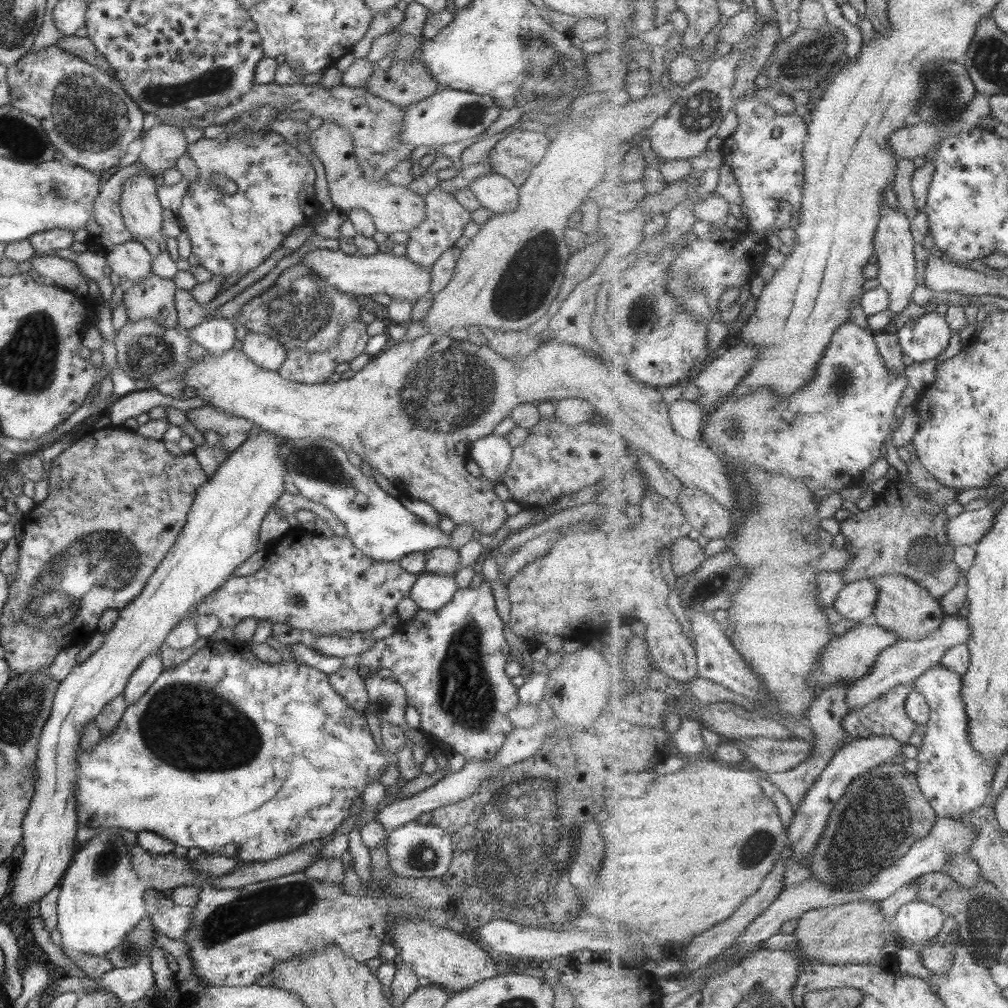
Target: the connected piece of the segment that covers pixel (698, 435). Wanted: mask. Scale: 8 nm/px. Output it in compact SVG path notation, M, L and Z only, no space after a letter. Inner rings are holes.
M679 398L669 405L670 419L673 428L685 438L692 441L703 441L704 434L702 428L708 413L703 412L701 406L696 401Z

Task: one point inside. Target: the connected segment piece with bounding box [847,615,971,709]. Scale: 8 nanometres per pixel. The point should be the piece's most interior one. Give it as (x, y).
(900, 664)

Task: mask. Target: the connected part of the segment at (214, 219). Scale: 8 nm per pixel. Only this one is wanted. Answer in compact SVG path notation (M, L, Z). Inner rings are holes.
M273 131L265 137L245 137L245 139L228 139L219 134L213 140L199 138L186 146L186 154L197 168L197 181L189 184L182 196L181 206L175 210L177 220L190 240L190 254L195 256L200 266L227 278L228 276L245 276L255 270L265 258L281 247L281 242L297 226L303 226L318 214L319 204L313 191L315 172L305 156L300 155L287 144L283 137ZM214 174L222 174L237 185L233 194L216 192L210 183Z

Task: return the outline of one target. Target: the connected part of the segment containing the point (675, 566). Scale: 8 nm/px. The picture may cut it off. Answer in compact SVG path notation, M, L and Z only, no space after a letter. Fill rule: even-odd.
M679 538L670 547L671 566L678 579L689 577L691 571L698 570L705 561L705 552L696 539Z

